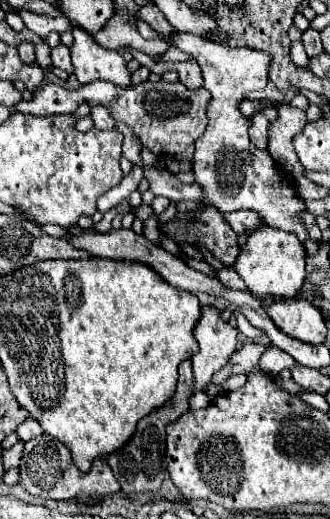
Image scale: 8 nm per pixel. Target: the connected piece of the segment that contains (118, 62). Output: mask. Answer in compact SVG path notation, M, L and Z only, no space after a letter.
M74 28L74 46L72 46L72 64L74 74L80 84L90 84L96 80L108 80L116 86L130 86L130 70L124 64L124 58L116 50L106 50L98 46L86 30Z

